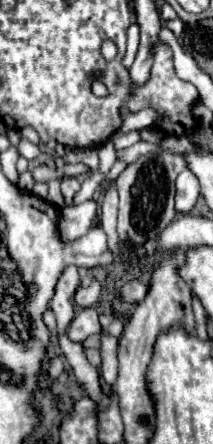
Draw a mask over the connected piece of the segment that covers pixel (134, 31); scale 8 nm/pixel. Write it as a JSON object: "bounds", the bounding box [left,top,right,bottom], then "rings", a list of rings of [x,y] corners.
{"bounds":[124,22,140,68],"rings":[[[134,22],[128,28],[128,50],[126,50],[126,58],[124,58],[126,68],[132,66],[132,62],[136,58],[136,52],[138,52],[138,46],[140,46],[140,26]]]}

